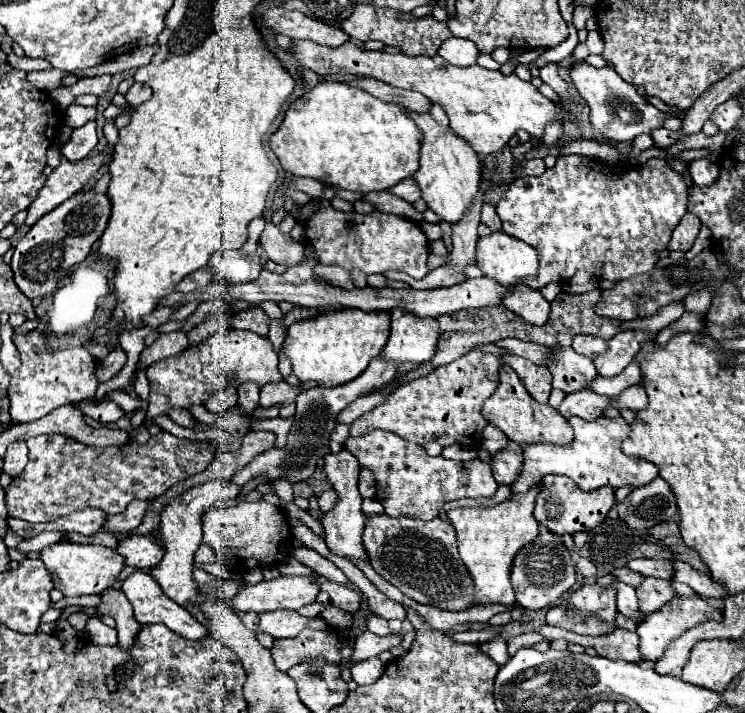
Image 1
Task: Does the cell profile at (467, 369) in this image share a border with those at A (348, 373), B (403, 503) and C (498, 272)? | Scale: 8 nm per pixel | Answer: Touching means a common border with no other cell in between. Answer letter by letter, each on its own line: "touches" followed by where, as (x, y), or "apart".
A: apart
B: touches (390, 431)
C: apart

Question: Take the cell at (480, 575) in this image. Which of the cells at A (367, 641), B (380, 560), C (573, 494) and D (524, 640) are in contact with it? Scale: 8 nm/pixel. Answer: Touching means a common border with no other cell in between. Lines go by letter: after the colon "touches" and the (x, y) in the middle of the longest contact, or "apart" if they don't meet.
A: apart
B: touches (463, 562)
C: touches (534, 505)
D: apart

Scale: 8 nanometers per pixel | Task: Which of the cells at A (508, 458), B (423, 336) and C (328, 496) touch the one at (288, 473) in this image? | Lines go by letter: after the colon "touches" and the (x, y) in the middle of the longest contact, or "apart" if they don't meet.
A: apart
B: touches (389, 363)
C: apart

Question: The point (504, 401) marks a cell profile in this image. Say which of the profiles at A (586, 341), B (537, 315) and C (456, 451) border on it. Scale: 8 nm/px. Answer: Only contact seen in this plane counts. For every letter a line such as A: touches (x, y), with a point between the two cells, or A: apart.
A: apart
B: apart
C: apart

